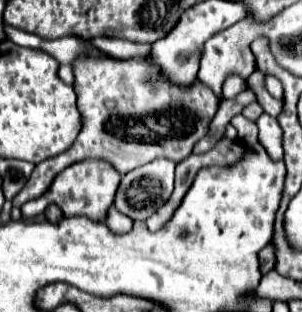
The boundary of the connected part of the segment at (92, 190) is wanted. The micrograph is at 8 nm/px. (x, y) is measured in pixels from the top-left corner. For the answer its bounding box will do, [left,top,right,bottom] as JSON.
[22,159,122,221]

